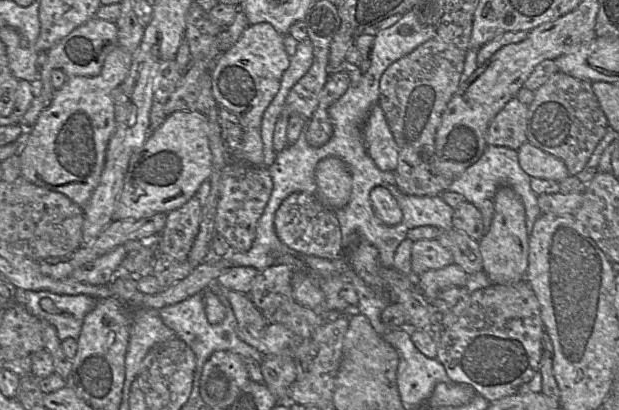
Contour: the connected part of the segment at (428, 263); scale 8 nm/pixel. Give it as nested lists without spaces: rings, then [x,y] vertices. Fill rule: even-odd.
[[[423,239],[412,245],[411,270],[415,278],[428,270],[440,269],[451,263],[452,254],[437,239]]]

